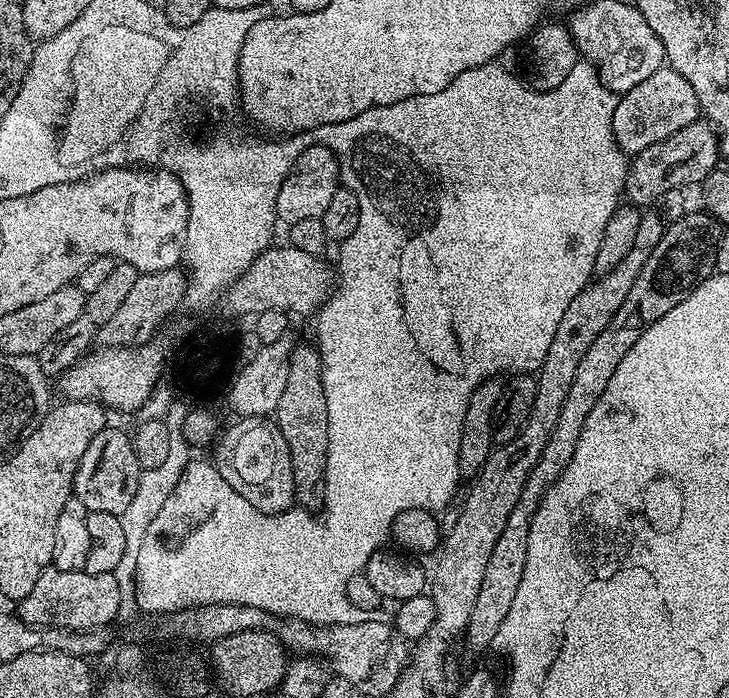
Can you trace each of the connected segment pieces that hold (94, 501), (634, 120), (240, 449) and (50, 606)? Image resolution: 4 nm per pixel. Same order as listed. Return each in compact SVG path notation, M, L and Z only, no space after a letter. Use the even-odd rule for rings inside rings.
M105 426L101 432L94 434L90 446L86 446L86 454L82 454L78 462L72 483L72 495L80 499L88 513L101 512L120 517L137 493L141 471L138 458L135 457L133 437L120 428Z
M670 67L659 68L650 74L650 78L638 82L634 90L623 93L617 99L614 110L612 129L616 135L616 145L625 154L635 154L646 150L646 146L654 146L654 142L663 142L670 134L678 134L682 126L690 126L701 119L702 113L698 94L694 94L694 86L682 78Z
M245 416L215 437L216 449L210 453L218 474L264 516L285 512L296 504L294 470L290 462L290 446L282 438L282 430L275 419L262 416ZM224 432L224 433L223 433Z
M50 566L42 574L38 574L38 582L34 582L34 590L26 594L26 598L18 601L18 615L28 624L37 628L64 628L68 632L91 632L107 629L108 623L113 623L118 614L118 587L115 574L90 574L86 571L58 570Z

